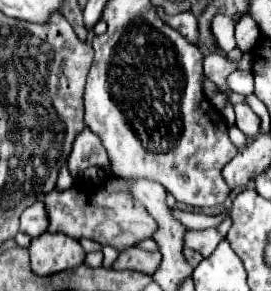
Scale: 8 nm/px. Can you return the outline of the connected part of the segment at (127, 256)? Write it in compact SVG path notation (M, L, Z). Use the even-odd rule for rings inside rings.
M131 247L119 253L117 261L113 263L113 269L131 269L141 271L147 275L153 275L153 253L143 251L141 247Z

